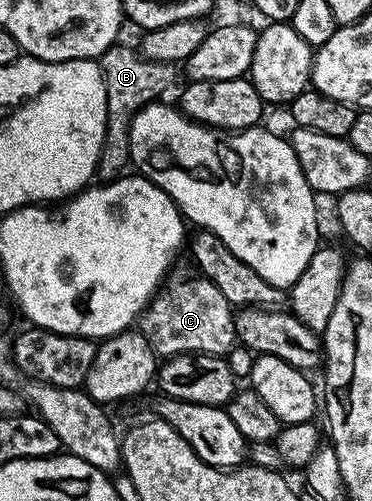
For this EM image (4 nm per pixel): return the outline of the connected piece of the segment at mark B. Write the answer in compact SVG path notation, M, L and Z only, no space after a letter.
M122 41L114 43L101 55L100 66L106 94L106 140L102 143L102 155L96 168L99 176L107 180L117 179L127 170L130 160L130 123L142 107L163 98L165 91L180 79L180 71L173 62L146 59L142 52L125 47Z

